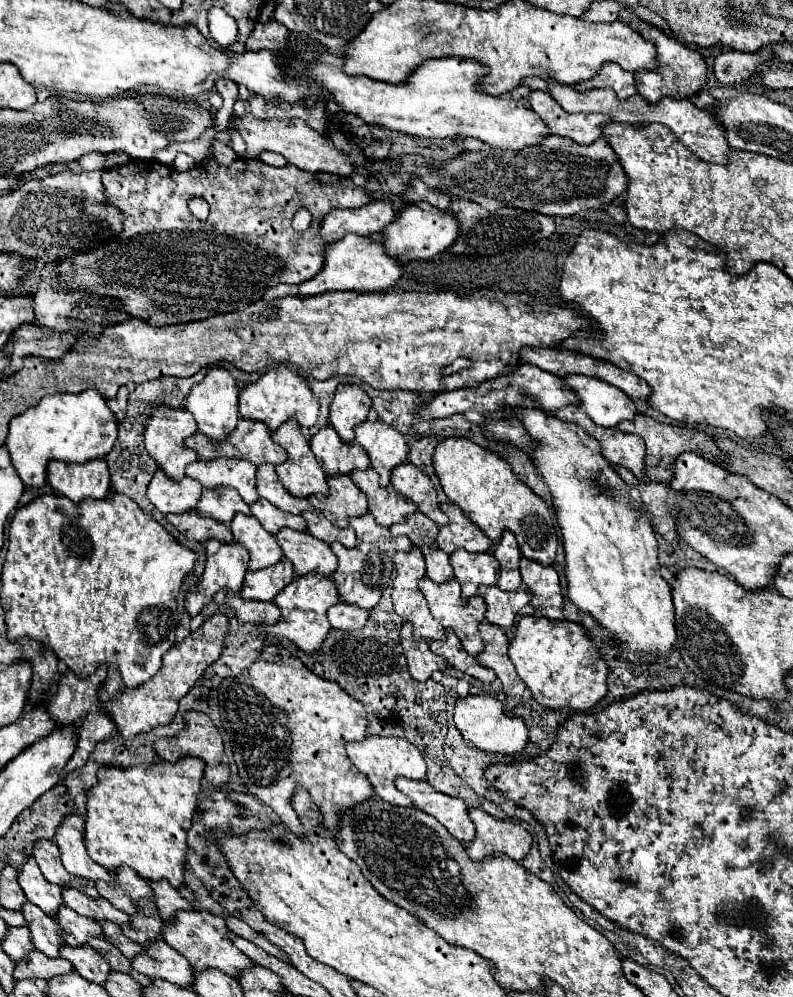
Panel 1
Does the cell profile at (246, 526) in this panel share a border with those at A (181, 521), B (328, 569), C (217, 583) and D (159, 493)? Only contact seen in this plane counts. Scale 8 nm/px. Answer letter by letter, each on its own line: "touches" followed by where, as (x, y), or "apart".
A: touches (231, 533)
B: touches (279, 546)
C: touches (247, 551)
D: apart

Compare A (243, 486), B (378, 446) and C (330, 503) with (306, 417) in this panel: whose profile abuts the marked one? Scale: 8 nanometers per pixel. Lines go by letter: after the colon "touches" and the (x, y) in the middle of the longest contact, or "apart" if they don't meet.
A: apart
B: apart
C: apart

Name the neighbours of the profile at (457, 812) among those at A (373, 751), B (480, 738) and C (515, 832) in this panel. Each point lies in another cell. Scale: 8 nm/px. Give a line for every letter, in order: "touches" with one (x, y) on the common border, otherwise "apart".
A: touches (403, 792)
B: apart
C: touches (474, 827)

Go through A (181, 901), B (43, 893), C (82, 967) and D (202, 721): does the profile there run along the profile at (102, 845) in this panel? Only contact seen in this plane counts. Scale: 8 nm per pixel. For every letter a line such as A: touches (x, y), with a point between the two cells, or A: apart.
A: touches (168, 882)
B: apart
C: apart
D: touches (192, 756)

